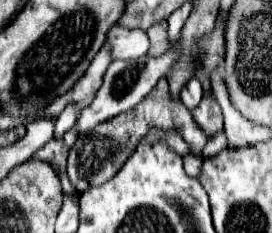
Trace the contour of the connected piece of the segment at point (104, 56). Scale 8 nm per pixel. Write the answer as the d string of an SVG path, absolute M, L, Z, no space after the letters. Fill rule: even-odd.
M104 44L100 48L100 52L96 54L96 58L92 60L88 72L78 80L78 84L72 88L72 92L68 92L68 94L60 96L58 100L54 100L48 108L42 110L40 116L58 116L64 110L66 104L76 104L80 110L86 108L92 102L96 90L100 88L102 76L106 72L108 64L110 64L110 48L108 48L108 44Z

